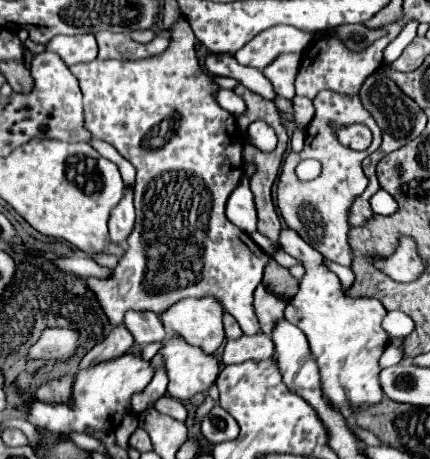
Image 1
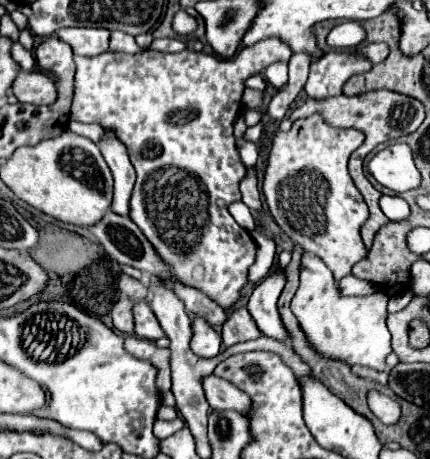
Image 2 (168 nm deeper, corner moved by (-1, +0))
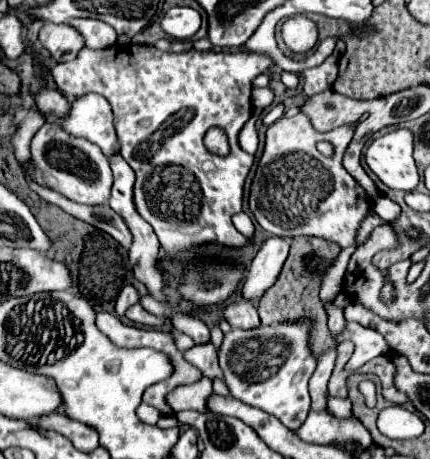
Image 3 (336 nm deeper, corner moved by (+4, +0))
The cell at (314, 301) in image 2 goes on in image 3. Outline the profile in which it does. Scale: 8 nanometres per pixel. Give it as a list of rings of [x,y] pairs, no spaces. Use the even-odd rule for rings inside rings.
[[[355,322],[345,324],[345,330],[339,334],[339,342],[343,342],[343,340],[349,340],[355,344],[355,352],[345,366],[345,370],[349,370],[349,372],[355,372],[371,358],[383,356],[389,350],[385,338],[379,336],[379,332],[363,328],[361,324],[355,324]]]

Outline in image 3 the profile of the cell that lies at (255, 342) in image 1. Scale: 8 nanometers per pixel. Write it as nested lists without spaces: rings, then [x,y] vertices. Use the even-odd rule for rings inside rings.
[[[229,304],[225,308],[225,318],[229,320],[231,328],[257,328],[259,316],[253,304]]]

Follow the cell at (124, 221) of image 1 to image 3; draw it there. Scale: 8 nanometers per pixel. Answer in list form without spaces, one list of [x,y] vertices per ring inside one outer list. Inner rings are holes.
[[[101,94],[75,96],[71,102],[71,116],[67,118],[57,118],[45,112],[41,114],[46,117],[47,123],[59,124],[67,134],[83,136],[95,142],[107,156],[119,150],[111,106]]]

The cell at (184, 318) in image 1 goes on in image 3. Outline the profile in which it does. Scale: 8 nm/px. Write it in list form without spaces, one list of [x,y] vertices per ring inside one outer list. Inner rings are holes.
[[[195,344],[191,350],[185,352],[185,360],[191,362],[193,366],[197,366],[201,370],[203,376],[207,376],[209,380],[223,380],[223,372],[217,364],[217,352],[213,348],[213,344]]]

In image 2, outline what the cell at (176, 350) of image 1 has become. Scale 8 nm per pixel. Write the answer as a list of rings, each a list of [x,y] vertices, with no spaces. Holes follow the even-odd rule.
[[[204,376],[202,388],[206,392],[206,400],[214,410],[236,410],[246,412],[250,408],[250,398],[238,390],[232,382],[218,376]]]

